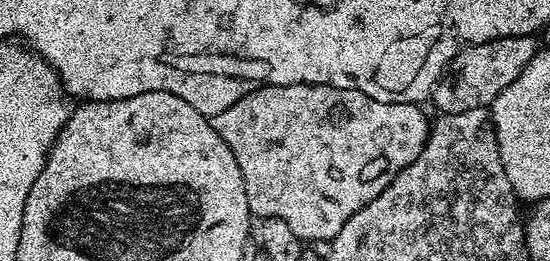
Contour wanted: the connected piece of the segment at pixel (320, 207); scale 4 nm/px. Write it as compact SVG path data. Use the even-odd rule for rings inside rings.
M301 83L249 91L236 105L213 116L212 122L240 165L251 216L284 221L304 241L329 241L344 229L344 221L352 213L380 197L390 182L420 157L432 126L422 110L417 103L385 103L356 89Z

